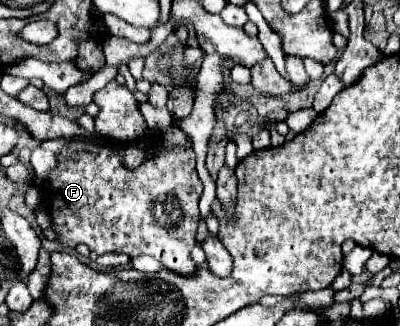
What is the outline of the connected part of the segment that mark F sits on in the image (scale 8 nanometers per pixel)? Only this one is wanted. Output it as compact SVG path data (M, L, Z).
M150 135L148 139L144 139L144 145L148 147L148 151L154 151L154 155L142 161L140 167L128 169L116 147L92 143L88 141L88 137L68 139L64 155L58 159L58 165L50 169L40 189L42 201L48 203L52 231L56 233L56 241L64 247L76 247L78 243L84 243L90 251L96 251L98 255L110 251L120 251L130 257L152 255L162 263L164 269L170 269L172 273L178 273L182 277L194 277L198 267L190 257L190 251L196 245L198 199L202 195L202 181L194 167L194 151L180 145L168 147L162 139L158 139L158 135Z

